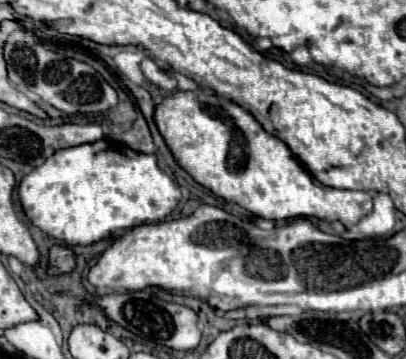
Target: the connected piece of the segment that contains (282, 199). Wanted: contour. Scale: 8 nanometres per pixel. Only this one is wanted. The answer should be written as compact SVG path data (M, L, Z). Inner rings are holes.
M202 89L198 91L176 91L174 95L164 97L154 109L154 121L164 137L168 149L172 151L178 165L192 175L192 179L214 195L234 201L250 213L264 219L290 219L290 217L320 217L324 221L340 221L346 227L358 223L366 213L372 211L372 195L368 191L356 189L334 189L324 187L312 179L312 175L300 165L300 161L290 153L286 143L278 137L266 133L262 125L240 105L218 97L206 95Z

